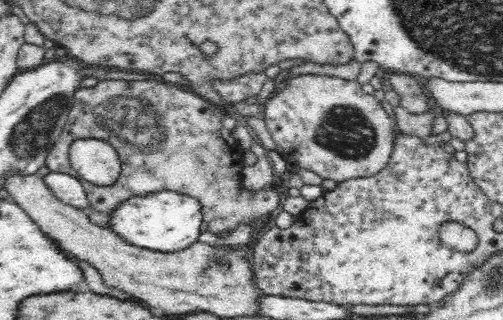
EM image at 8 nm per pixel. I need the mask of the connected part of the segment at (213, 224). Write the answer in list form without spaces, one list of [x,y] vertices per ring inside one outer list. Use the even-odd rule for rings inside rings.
[[[153,77],[150,81],[125,81],[125,80],[112,80],[105,79],[100,81],[94,87],[79,87],[74,94],[75,100],[75,109],[68,116],[67,122],[65,123],[64,130],[61,131],[61,136],[58,138],[57,142],[51,147],[48,155],[46,156],[46,166],[49,168],[50,172],[58,172],[65,173],[74,177],[77,177],[81,184],[83,185],[83,189],[87,194],[87,199],[89,200],[90,207],[92,207],[95,211],[103,212],[110,217],[115,214],[115,210],[123,204],[123,202],[127,202],[129,198],[135,198],[135,196],[147,196],[147,194],[153,194],[157,192],[163,191],[172,191],[177,192],[183,195],[189,195],[195,197],[195,199],[199,199],[201,201],[201,207],[203,208],[203,217],[205,217],[204,224],[207,224],[209,227],[209,231],[213,232],[213,234],[217,235],[220,232],[225,232],[226,230],[233,231],[240,224],[247,224],[252,219],[257,219],[256,223],[261,223],[265,218],[267,218],[271,212],[274,212],[280,205],[279,192],[275,190],[265,190],[265,191],[247,191],[240,190],[241,187],[241,178],[242,178],[242,170],[244,167],[243,154],[244,150],[241,149],[238,141],[225,129],[225,123],[223,122],[223,111],[221,108],[215,106],[215,104],[211,103],[207,99],[203,97],[199,97],[194,95],[193,93],[189,93],[187,91],[183,91],[179,85],[175,85],[173,83],[164,83],[158,79],[158,77]],[[84,138],[96,138],[99,140],[104,140],[108,142],[120,155],[120,162],[122,163],[121,174],[119,178],[111,184],[111,186],[97,186],[88,180],[81,178],[80,174],[72,167],[69,158],[69,151],[72,142],[75,140],[84,139]]]

